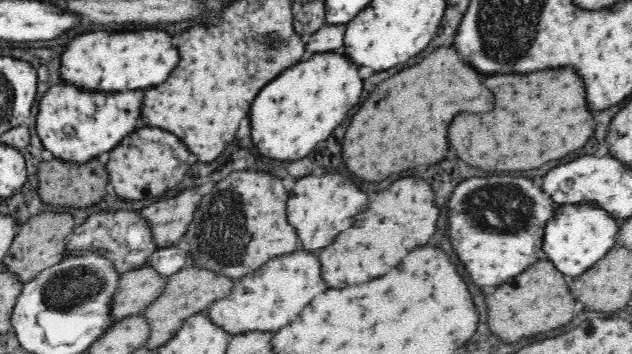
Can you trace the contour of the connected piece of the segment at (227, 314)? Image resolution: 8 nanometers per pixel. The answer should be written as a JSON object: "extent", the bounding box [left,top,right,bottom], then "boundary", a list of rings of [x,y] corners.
{"extent":[205,250,328,334],"boundary":[[[300,250],[271,258],[256,270],[236,279],[230,294],[220,298],[220,301],[212,302],[205,312],[213,324],[229,334],[248,330],[280,330],[288,322],[294,322],[300,310],[308,306],[316,294],[326,290],[328,286],[320,282],[320,262],[316,262],[316,254]]]}

